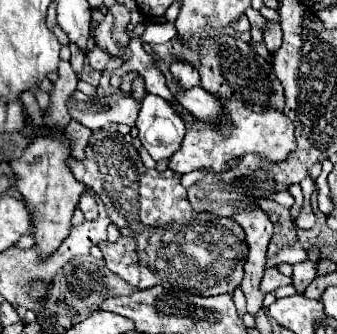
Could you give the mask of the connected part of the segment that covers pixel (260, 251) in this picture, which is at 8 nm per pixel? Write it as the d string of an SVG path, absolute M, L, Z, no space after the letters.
M253 208L253 212L237 212L237 216L231 218L237 224L241 224L247 234L249 256L245 262L245 276L241 282L241 290L245 292L247 298L247 312L255 317L263 308L263 294L259 290L259 282L263 278L265 254L267 254L267 244L273 236L273 224L261 208Z

